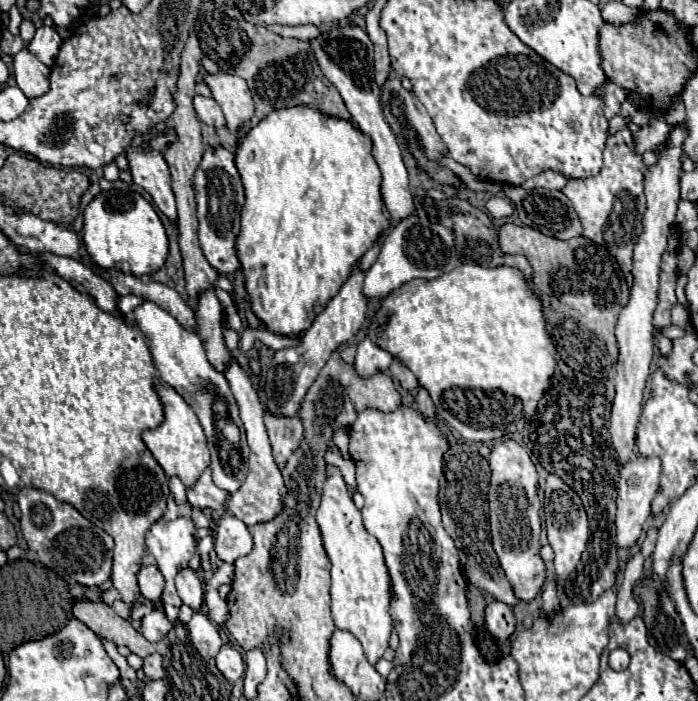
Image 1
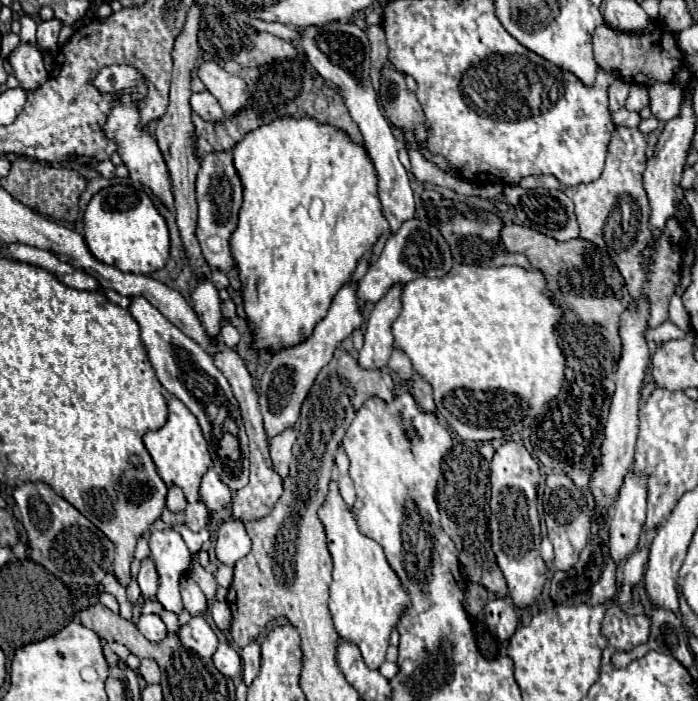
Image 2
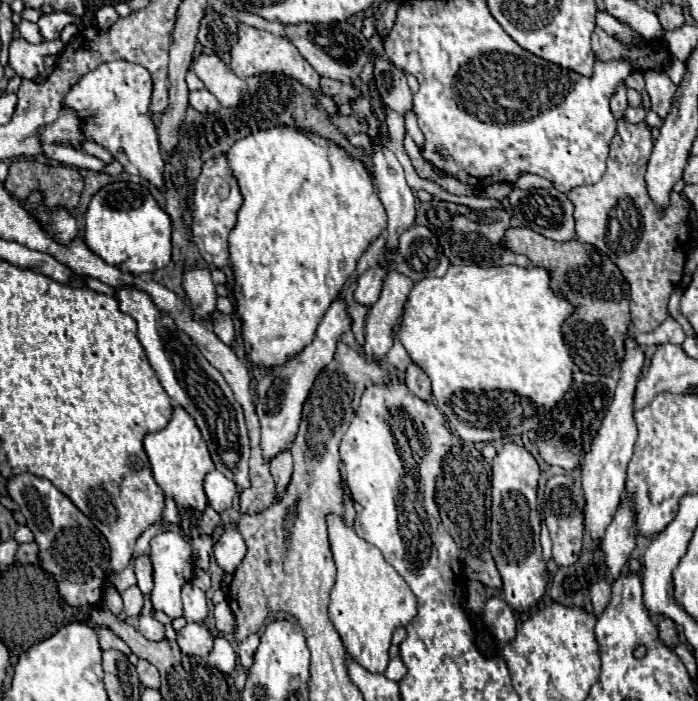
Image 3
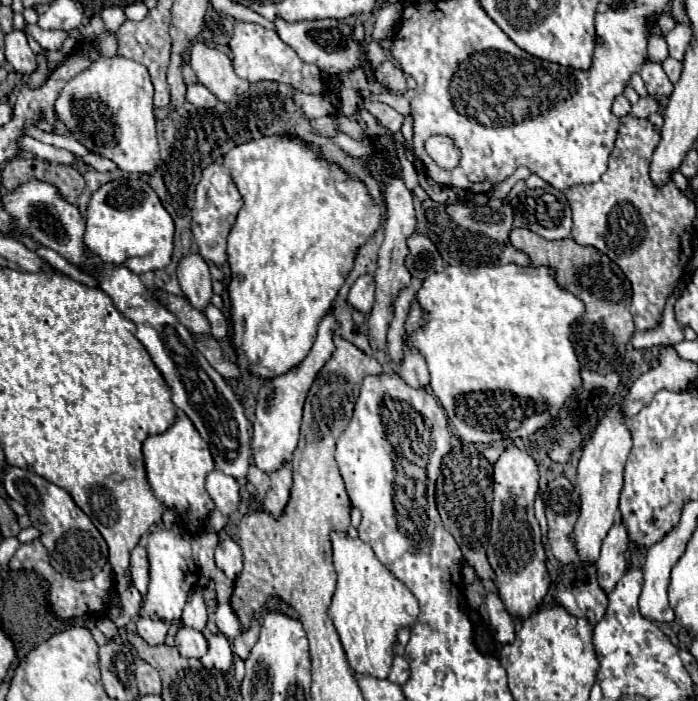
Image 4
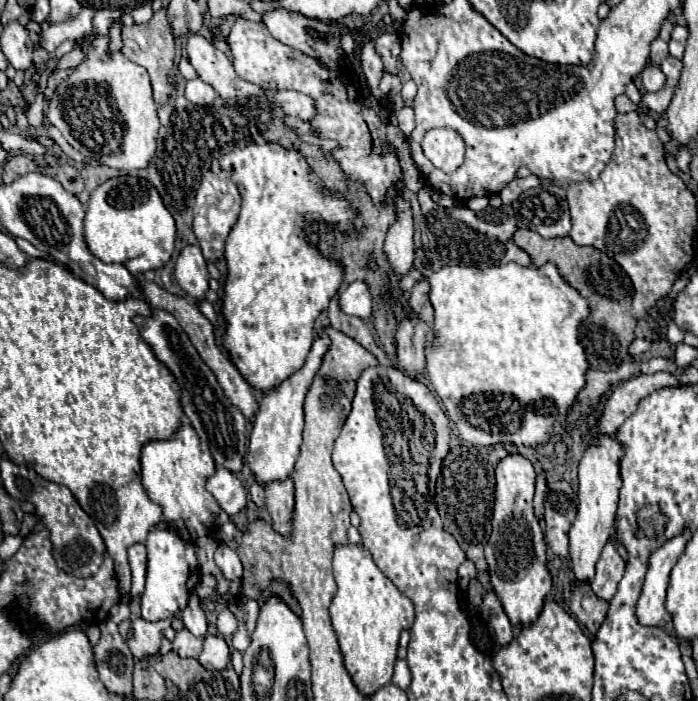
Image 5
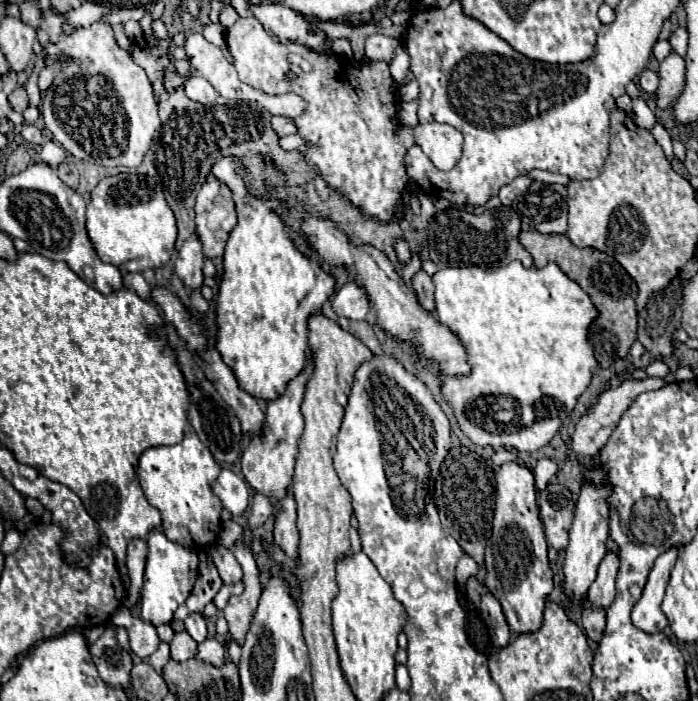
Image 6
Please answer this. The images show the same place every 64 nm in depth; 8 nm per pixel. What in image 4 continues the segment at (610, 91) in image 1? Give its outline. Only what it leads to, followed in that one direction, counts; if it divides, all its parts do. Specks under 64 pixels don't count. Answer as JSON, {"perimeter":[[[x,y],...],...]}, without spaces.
{"perimeter":[[[622,94],[616,96],[616,100],[614,100],[614,104],[612,104],[612,112],[614,112],[614,116],[618,116],[618,118],[626,116],[626,114],[630,112],[630,102],[628,102]]]}

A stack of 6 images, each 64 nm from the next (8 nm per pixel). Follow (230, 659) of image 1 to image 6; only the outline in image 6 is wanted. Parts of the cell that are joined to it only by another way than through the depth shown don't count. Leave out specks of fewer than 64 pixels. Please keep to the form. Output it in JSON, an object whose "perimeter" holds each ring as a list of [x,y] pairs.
{"perimeter":[[[206,638],[200,646],[198,646],[198,654],[196,654],[198,660],[202,662],[208,662],[212,666],[222,666],[226,662],[226,648],[220,640],[216,638]]]}

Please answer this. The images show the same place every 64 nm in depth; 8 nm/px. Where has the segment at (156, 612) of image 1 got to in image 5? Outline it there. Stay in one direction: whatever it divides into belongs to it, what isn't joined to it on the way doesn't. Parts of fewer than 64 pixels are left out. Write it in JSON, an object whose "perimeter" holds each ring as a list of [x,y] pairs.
{"perimeter":[[[136,618],[132,622],[134,636],[128,640],[128,646],[136,658],[144,658],[148,654],[154,654],[160,650],[164,630],[170,626],[170,620],[160,622],[148,622],[144,618]]]}

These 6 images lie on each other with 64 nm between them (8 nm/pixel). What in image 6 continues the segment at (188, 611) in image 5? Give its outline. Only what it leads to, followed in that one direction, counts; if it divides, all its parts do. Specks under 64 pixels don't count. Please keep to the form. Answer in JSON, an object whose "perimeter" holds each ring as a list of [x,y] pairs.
{"perimeter":[[[198,612],[190,614],[190,616],[184,620],[184,624],[186,624],[186,632],[188,632],[196,642],[204,642],[204,640],[206,640],[206,622],[204,622],[204,616],[202,616],[202,614],[198,614]]]}

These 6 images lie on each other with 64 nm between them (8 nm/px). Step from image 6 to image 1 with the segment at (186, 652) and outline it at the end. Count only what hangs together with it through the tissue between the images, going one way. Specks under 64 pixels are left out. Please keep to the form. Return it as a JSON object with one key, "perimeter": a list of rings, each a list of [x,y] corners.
{"perimeter":[[[196,612],[192,616],[192,620],[186,624],[188,634],[192,644],[196,646],[196,650],[200,652],[200,656],[204,660],[212,660],[216,658],[216,654],[220,652],[220,648],[224,646],[216,626],[208,620],[208,616],[204,616],[202,612]]]}

